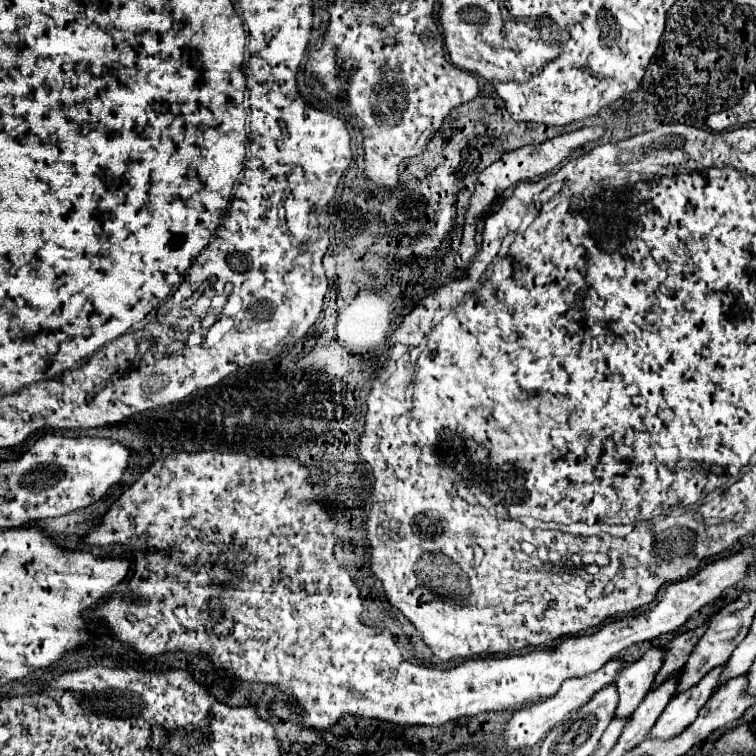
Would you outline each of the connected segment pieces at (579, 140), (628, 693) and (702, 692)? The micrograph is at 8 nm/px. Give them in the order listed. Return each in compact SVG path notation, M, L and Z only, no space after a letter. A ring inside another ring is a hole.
M583 127L579 131L573 131L573 133L565 133L565 135L559 135L559 137L553 137L549 139L547 143L541 143L541 145L525 145L521 149L515 149L515 151L509 151L505 153L499 161L491 163L487 169L483 169L477 177L477 183L475 183L475 193L471 197L471 205L469 205L469 211L465 215L465 227L463 227L463 239L461 239L461 245L459 245L459 251L455 253L455 267L457 269L465 269L473 255L477 253L477 245L475 245L475 231L477 231L477 223L479 223L479 217L485 215L491 205L495 201L499 201L501 193L507 191L507 187L515 185L515 183L521 183L521 181L535 181L537 177L541 175L547 175L551 173L555 167L559 167L573 149L579 149L583 147L585 143L589 141L597 141L601 139L605 133L603 127Z
M653 647L639 661L627 665L619 673L619 679L615 681L619 691L619 709L615 709L613 719L627 717L637 709L637 705L649 693L659 667L663 665L663 655L663 647Z
M723 667L713 669L695 687L687 689L685 693L675 695L671 699L669 707L655 721L649 737L651 739L671 739L671 735L679 735L679 731L687 729L691 725L691 721L695 721L699 709L709 701L711 691L713 691L715 683L719 681L721 671L723 671Z

